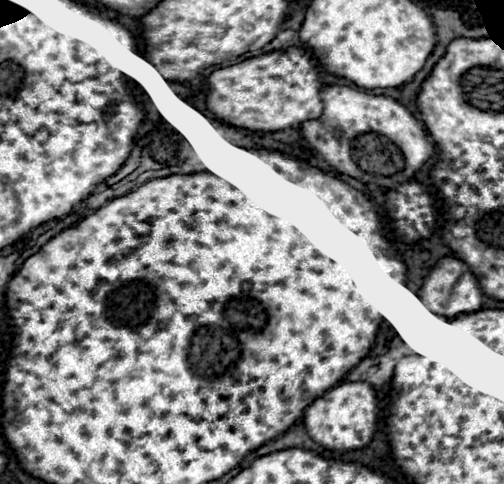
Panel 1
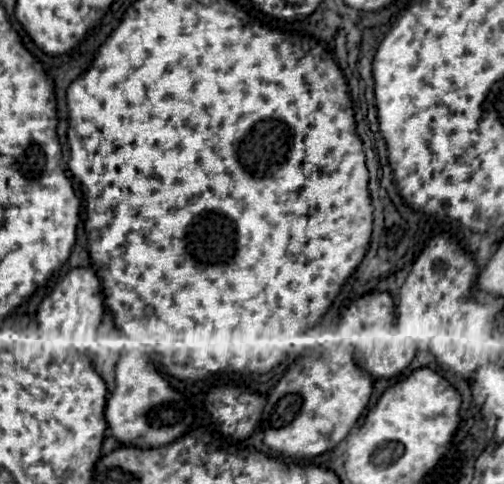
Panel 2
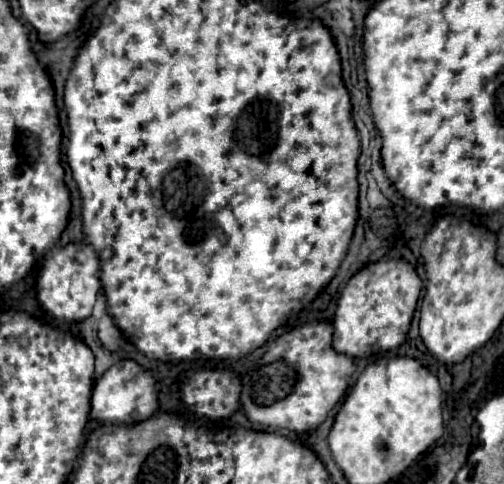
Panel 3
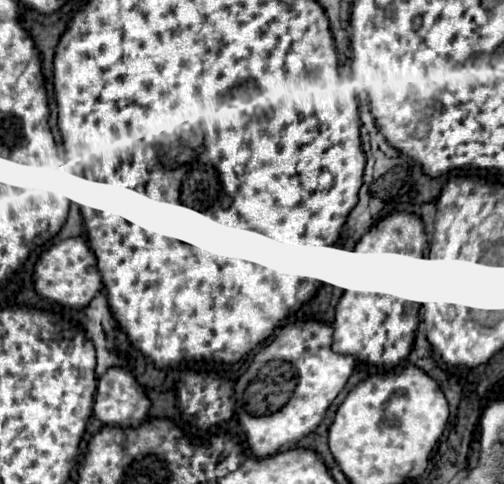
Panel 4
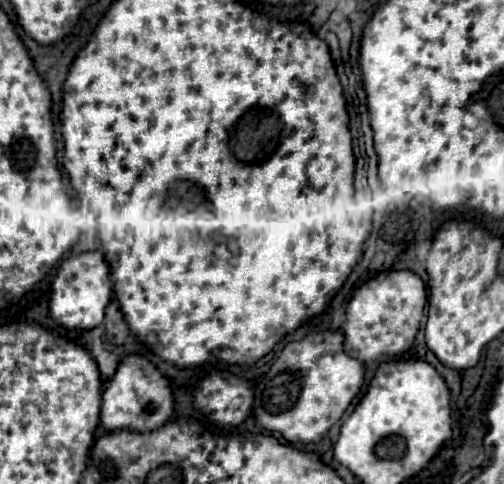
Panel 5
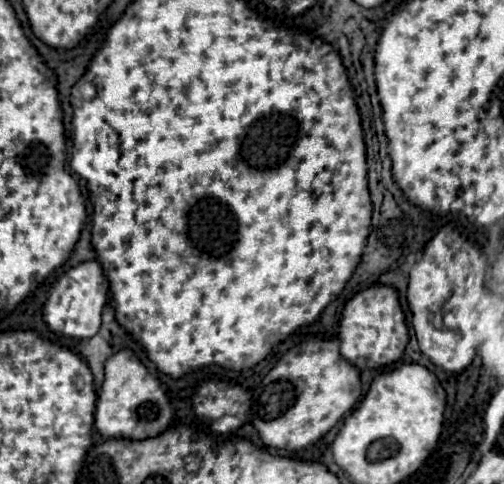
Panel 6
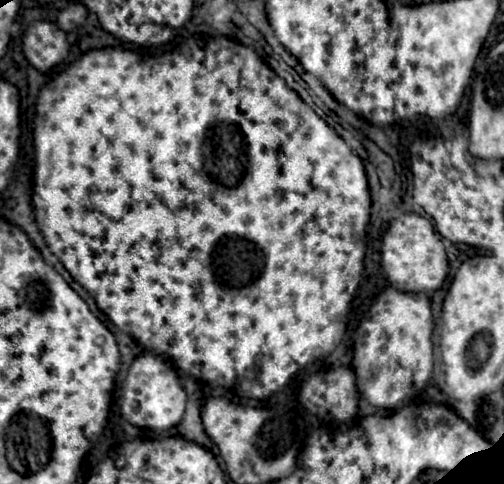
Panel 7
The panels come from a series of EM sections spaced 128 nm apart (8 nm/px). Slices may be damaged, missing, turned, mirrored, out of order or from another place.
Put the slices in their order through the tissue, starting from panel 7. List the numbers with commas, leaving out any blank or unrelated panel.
7, 2, 6, 5, 3, 1, 4

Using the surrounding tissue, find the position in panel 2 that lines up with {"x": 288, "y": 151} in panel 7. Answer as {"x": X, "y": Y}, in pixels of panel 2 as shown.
{"x": 324, "y": 185}

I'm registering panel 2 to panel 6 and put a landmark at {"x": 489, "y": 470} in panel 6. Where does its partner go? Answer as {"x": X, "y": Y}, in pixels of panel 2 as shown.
{"x": 497, "y": 471}

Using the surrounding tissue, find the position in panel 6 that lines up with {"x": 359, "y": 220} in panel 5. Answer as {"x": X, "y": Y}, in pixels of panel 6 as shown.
{"x": 351, "y": 224}

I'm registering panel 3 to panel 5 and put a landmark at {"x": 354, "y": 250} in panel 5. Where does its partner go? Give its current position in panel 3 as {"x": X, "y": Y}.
{"x": 346, "y": 250}

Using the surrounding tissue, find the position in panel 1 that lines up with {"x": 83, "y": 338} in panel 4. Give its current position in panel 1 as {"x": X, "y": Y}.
{"x": 391, "y": 381}

